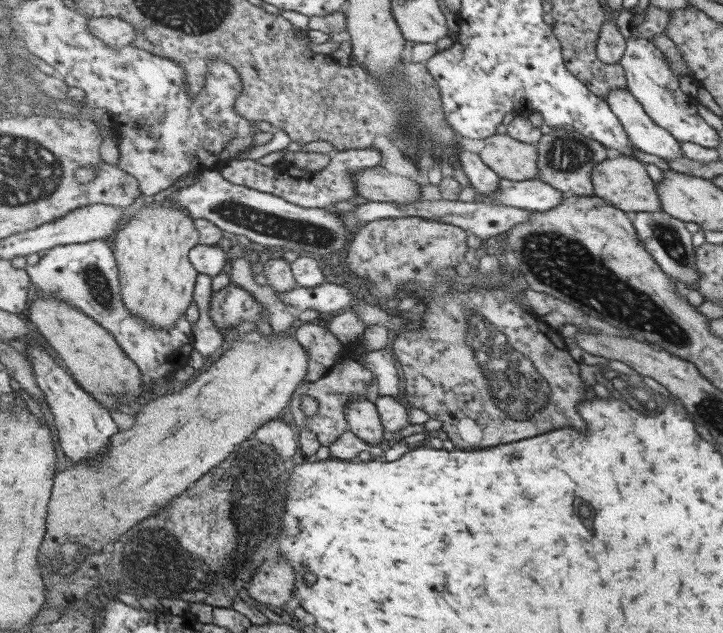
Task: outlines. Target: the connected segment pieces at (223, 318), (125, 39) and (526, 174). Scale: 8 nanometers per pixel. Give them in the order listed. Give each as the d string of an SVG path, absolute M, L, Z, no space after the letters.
M235 283L213 292L210 315L218 328L237 328L241 322L256 324L261 318L270 322L264 301Z
M89 17L88 27L97 38L115 51L132 45L139 36L133 24L120 18Z
M497 133L483 141L480 156L501 178L518 182L537 178L539 155L536 145L524 143L507 133Z

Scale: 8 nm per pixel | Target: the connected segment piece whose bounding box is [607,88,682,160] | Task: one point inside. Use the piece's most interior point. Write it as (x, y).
(645, 134)

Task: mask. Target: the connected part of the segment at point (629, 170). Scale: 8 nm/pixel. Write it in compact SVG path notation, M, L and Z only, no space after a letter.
M621 155L607 158L594 166L592 180L594 181L595 195L604 198L615 208L623 209L625 212L657 212L662 210L656 184L649 178L645 163L636 160L635 157Z

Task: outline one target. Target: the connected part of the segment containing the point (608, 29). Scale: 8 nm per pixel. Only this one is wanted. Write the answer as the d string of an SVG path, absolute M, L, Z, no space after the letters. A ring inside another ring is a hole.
M603 5L603 8L607 10L607 17L600 30L597 56L607 64L617 64L625 55L628 40L619 32L615 21L607 21L609 14L613 14L615 10L611 9L608 5Z

